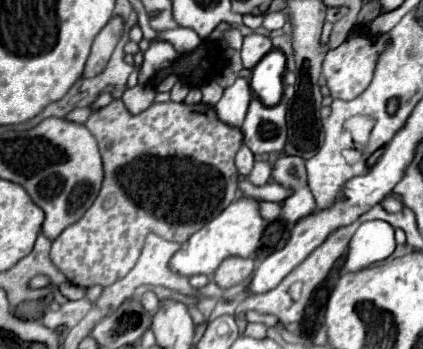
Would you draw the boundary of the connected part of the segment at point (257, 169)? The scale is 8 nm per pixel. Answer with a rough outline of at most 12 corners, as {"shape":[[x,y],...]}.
{"shape":[[255,162],[249,182],[263,186],[269,182],[269,162]]}

